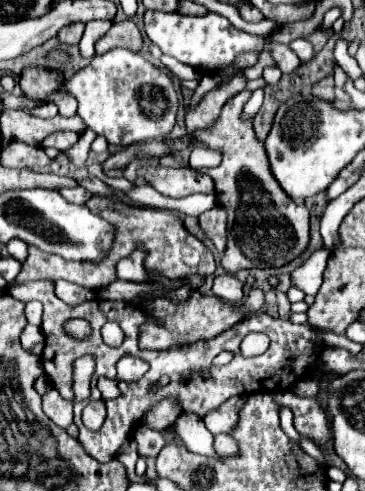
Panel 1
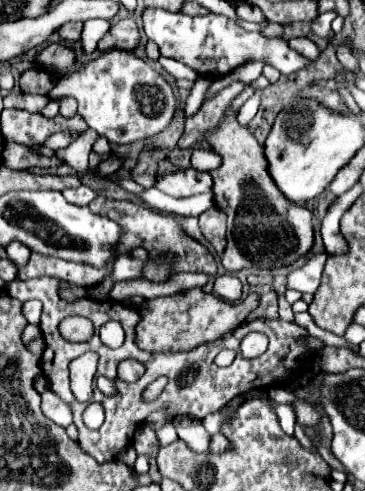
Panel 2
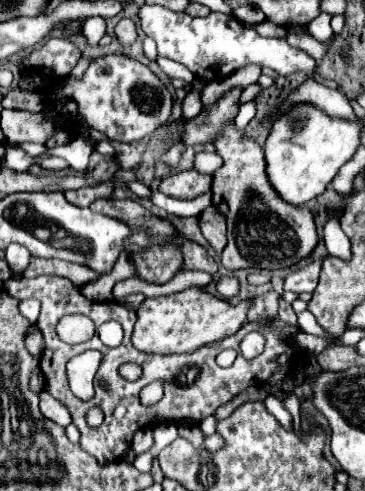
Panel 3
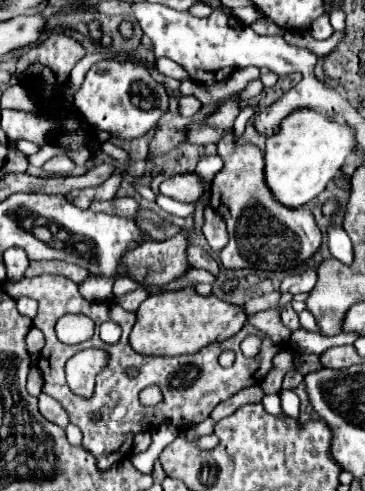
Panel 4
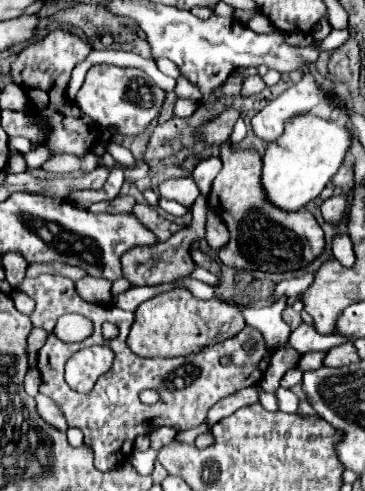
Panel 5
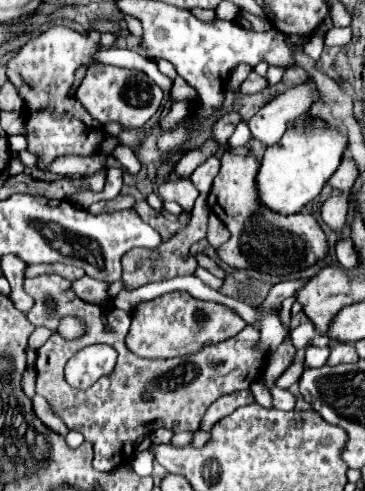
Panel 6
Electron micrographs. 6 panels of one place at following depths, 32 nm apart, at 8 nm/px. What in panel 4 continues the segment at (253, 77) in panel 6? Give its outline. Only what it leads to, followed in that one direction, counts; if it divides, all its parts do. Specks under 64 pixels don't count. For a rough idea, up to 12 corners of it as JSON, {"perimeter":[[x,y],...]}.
{"perimeter":[[254,80],[240,92],[242,100],[258,96],[264,90],[260,80]]}

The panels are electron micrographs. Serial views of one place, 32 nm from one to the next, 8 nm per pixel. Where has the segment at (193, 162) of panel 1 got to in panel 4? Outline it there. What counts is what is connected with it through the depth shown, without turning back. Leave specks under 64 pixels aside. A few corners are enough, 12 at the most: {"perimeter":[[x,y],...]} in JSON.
{"perimeter":[[218,154],[200,156],[194,172],[204,180],[222,168]]}

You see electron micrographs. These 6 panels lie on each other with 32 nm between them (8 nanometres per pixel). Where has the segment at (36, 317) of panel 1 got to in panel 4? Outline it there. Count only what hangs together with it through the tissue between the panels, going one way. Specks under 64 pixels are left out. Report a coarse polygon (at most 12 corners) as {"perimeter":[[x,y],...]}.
{"perimeter":[[18,298],[18,310],[32,320],[38,308],[32,298]]}

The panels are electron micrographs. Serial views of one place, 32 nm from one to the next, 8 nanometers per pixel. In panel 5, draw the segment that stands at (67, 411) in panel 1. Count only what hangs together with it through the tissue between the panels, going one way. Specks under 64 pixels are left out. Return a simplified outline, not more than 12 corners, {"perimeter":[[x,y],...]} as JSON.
{"perimeter":[[44,394],[36,396],[38,414],[62,432],[68,430],[58,404]]}

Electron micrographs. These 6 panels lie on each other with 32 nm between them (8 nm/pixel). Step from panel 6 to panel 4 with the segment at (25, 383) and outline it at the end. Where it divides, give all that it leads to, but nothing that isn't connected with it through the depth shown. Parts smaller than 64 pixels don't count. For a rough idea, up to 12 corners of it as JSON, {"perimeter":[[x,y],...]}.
{"perimeter":[[30,370],[28,392],[38,396],[42,392],[42,372]]}

